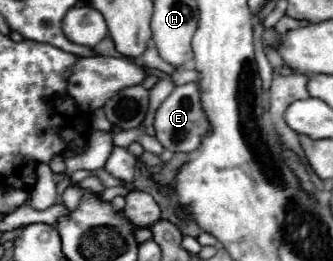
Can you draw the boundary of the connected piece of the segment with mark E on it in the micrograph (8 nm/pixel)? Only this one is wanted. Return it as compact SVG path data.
M186 83L178 85L168 99L158 107L156 119L154 119L154 129L156 129L156 139L162 143L164 149L172 153L192 153L200 147L202 137L210 133L210 123L202 107L202 97L200 97L200 85L198 83Z

